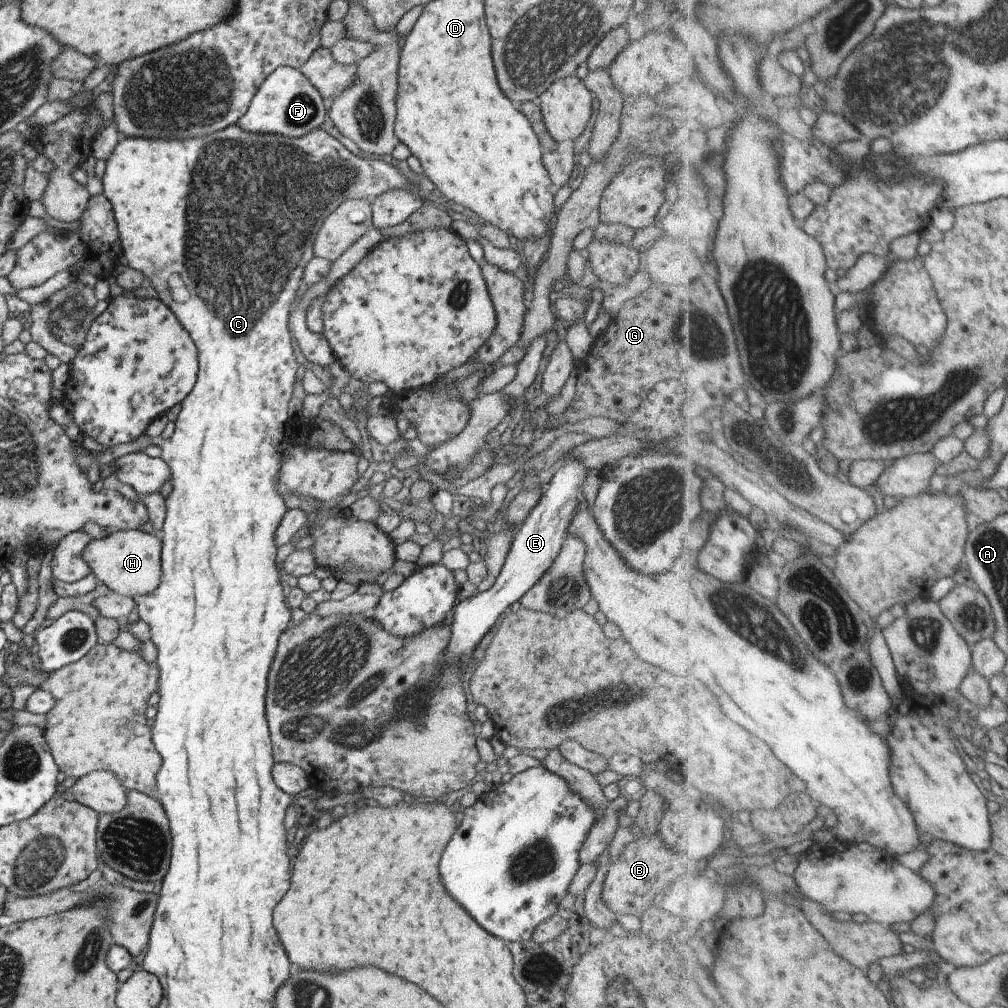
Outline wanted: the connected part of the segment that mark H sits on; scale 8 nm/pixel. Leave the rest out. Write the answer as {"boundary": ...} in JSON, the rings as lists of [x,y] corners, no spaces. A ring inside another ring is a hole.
{"boundary":[[[139,529],[112,532],[102,539],[91,539],[81,551],[90,572],[115,594],[124,597],[154,591],[161,576],[160,539]]]}

